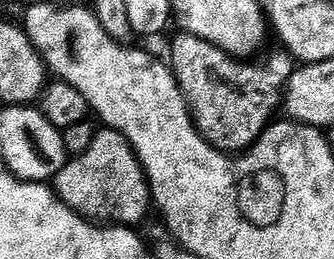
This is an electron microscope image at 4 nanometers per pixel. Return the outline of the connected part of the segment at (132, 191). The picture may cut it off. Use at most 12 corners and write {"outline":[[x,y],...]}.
{"outline":[[96,132],[52,190],[99,225],[138,225],[152,209],[134,146]]}

